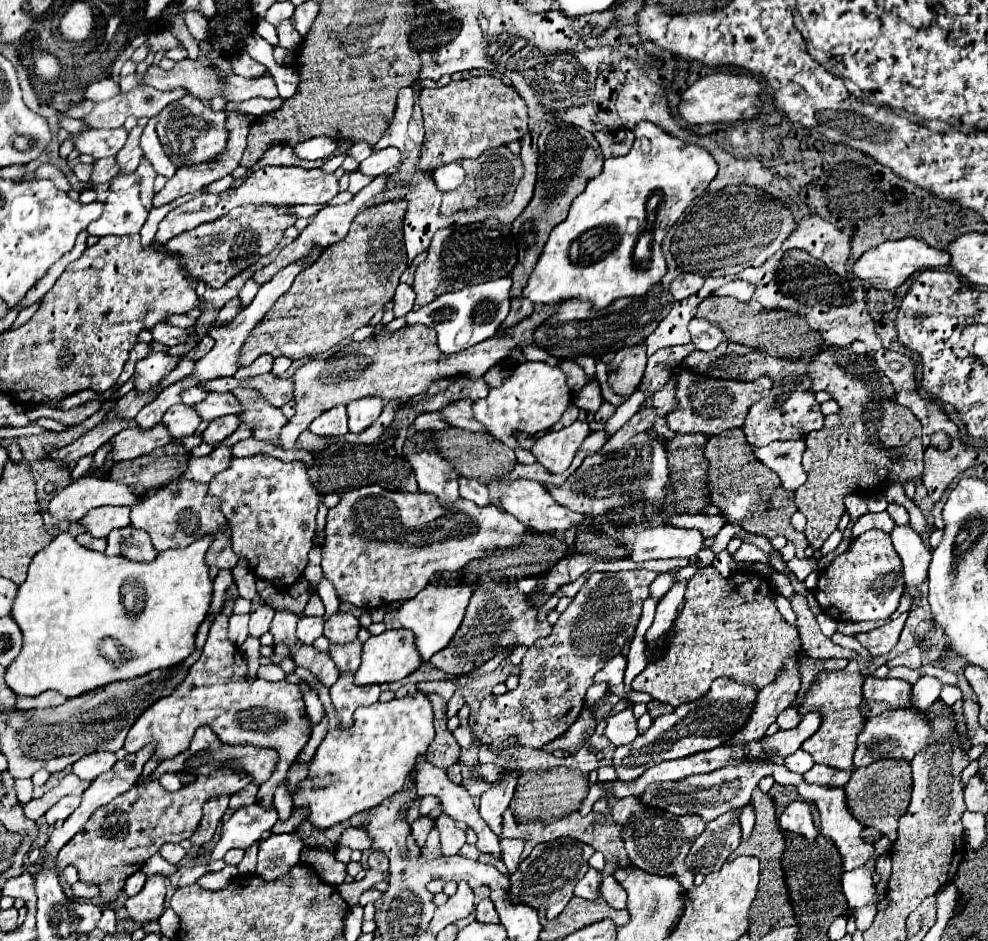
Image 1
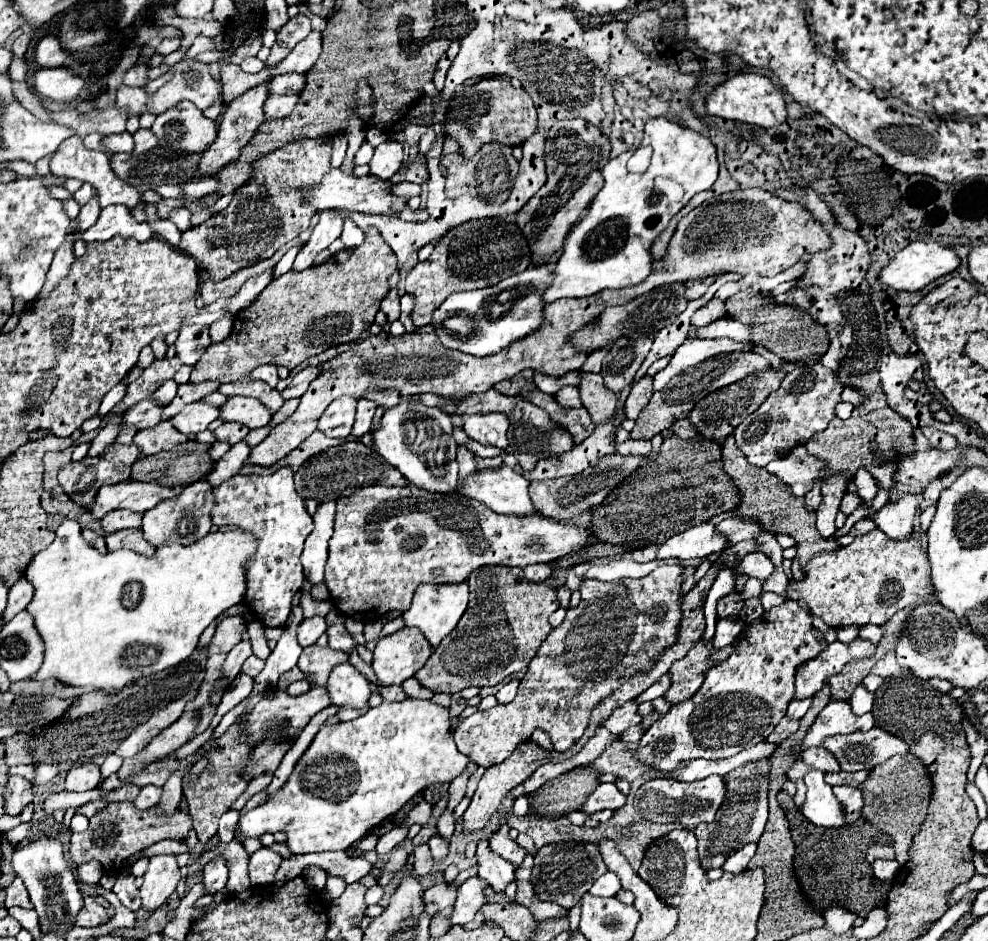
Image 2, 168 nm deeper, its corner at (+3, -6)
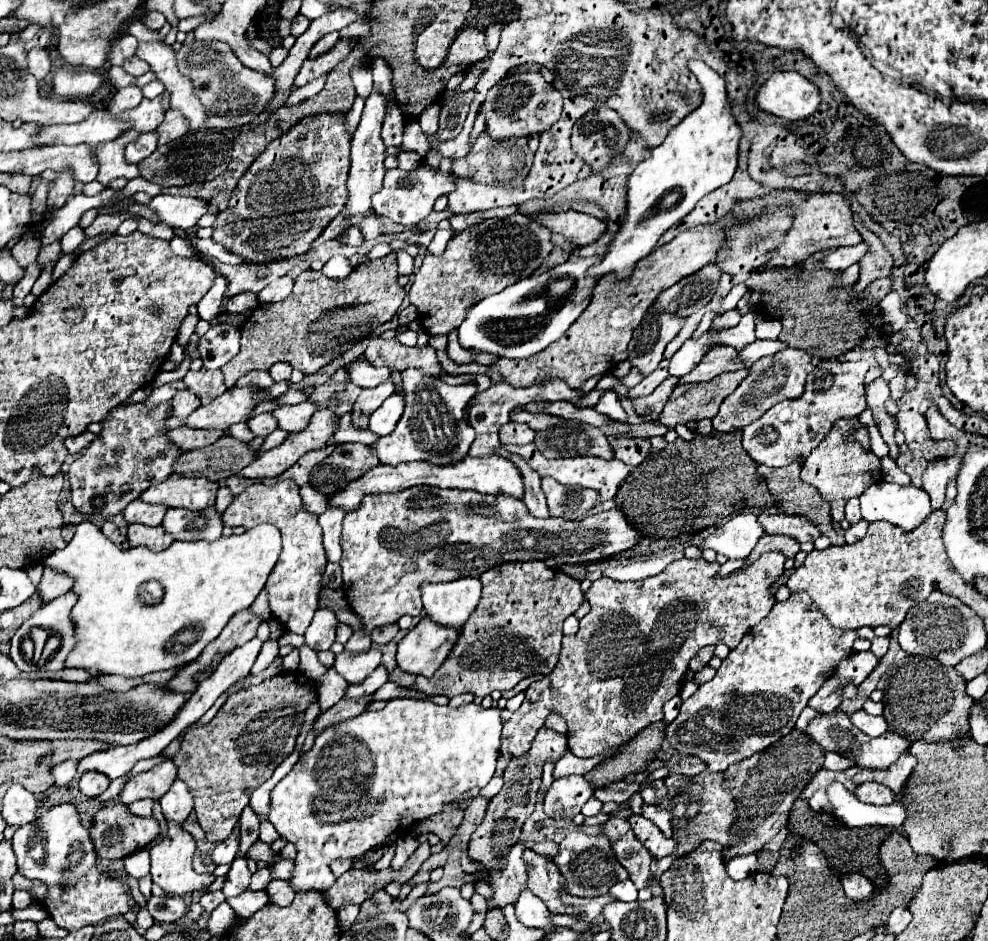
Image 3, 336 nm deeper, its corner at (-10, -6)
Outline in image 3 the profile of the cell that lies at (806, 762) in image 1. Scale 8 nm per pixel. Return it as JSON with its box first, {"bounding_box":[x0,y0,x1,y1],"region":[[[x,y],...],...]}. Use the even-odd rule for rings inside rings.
{"bounding_box":[828,782,906,828],"region":[[[832,782],[828,786],[830,804],[834,806],[834,816],[844,826],[894,826],[900,828],[906,814],[906,804],[902,800],[896,800],[888,806],[870,806],[860,802],[854,794],[850,794],[840,782]]]}

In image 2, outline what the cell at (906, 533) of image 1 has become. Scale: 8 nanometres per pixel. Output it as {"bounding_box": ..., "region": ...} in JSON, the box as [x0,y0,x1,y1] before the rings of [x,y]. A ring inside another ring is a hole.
{"bounding_box":[869,494,917,540],"region":[[[907,494],[899,498],[897,502],[885,504],[879,512],[869,514],[889,538],[893,540],[907,540],[907,534],[913,532],[913,514],[917,508],[917,496]]]}

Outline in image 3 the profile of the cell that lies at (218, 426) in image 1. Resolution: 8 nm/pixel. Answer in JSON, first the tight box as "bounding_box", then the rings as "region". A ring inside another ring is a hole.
{"bounding_box":[248,412,278,436],"region":[[[266,412],[266,414],[258,414],[252,420],[248,420],[248,426],[256,436],[268,436],[270,432],[278,428],[278,422],[272,412]]]}

